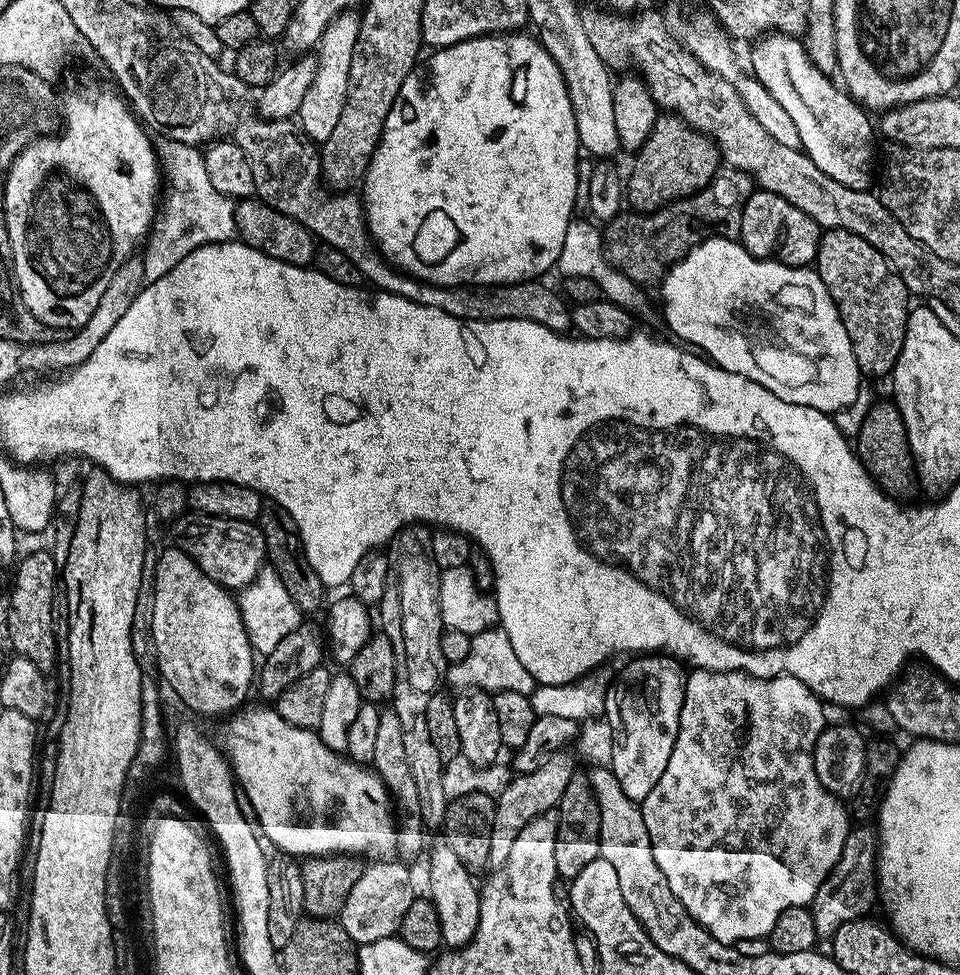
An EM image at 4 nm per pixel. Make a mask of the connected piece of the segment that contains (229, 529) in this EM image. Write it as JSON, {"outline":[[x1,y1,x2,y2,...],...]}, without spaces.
{"outline":[[183,514,175,519,174,527,175,547,193,556,197,566,223,588,244,589,266,564,264,536,251,520,227,520,224,516]]}

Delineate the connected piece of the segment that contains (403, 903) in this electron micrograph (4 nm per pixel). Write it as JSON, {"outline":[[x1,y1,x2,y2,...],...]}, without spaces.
{"outline":[[390,858,373,861,370,876,365,876,354,884,338,915,338,922,346,930,346,934,350,935,352,942,358,946,397,935,398,928,401,929,405,923,405,916,414,902,416,891,409,870,395,860]]}

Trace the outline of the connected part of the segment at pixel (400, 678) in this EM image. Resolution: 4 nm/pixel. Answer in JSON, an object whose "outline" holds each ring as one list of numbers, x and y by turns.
{"outline":[[411,524,405,525,399,531,392,536,392,539,389,541,387,545,385,556,387,558,387,576,385,580,385,590,383,592,383,598,378,603,378,610,380,610,380,620,378,616,378,622,380,622,383,626,382,632,383,635,387,636,391,640,391,645,394,646,395,652,395,684,394,690,392,691,392,695,390,697,390,706,395,710,395,713,398,714,398,718,401,719,401,725,403,724,414,724,416,720,422,720,422,724,424,726,429,726,429,722,426,719,426,709,427,703,430,702,430,698,433,694,438,690,439,684,438,680,442,678,442,672,438,670,438,664,436,660,439,662,443,659,441,654,440,642,441,642,441,634,444,629,444,625,441,618,441,609,442,609,442,594,440,598,440,575,442,575,442,569,437,562,436,558,432,555,433,547,432,547,432,532,431,529,427,525,422,524]]}

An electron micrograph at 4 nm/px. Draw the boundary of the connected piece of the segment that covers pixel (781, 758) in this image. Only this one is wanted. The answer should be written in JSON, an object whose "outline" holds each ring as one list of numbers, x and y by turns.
{"outline":[[697,668,687,673,688,681,684,687,682,714,678,726,678,738,674,750,670,750,670,762,666,762,666,771,658,778,658,786,646,794,640,804,646,830,650,834,650,846,658,870,666,878,670,890,682,902,682,906,693,918,720,943,736,945,740,940,763,940,778,922,782,910,803,908,811,905,818,894,828,872,838,862,842,846,850,831,850,812,844,809,841,797,831,796,818,782,814,770,812,751,818,734,826,726,822,718,822,701,804,683,793,676,748,676,744,672,711,672]]}

